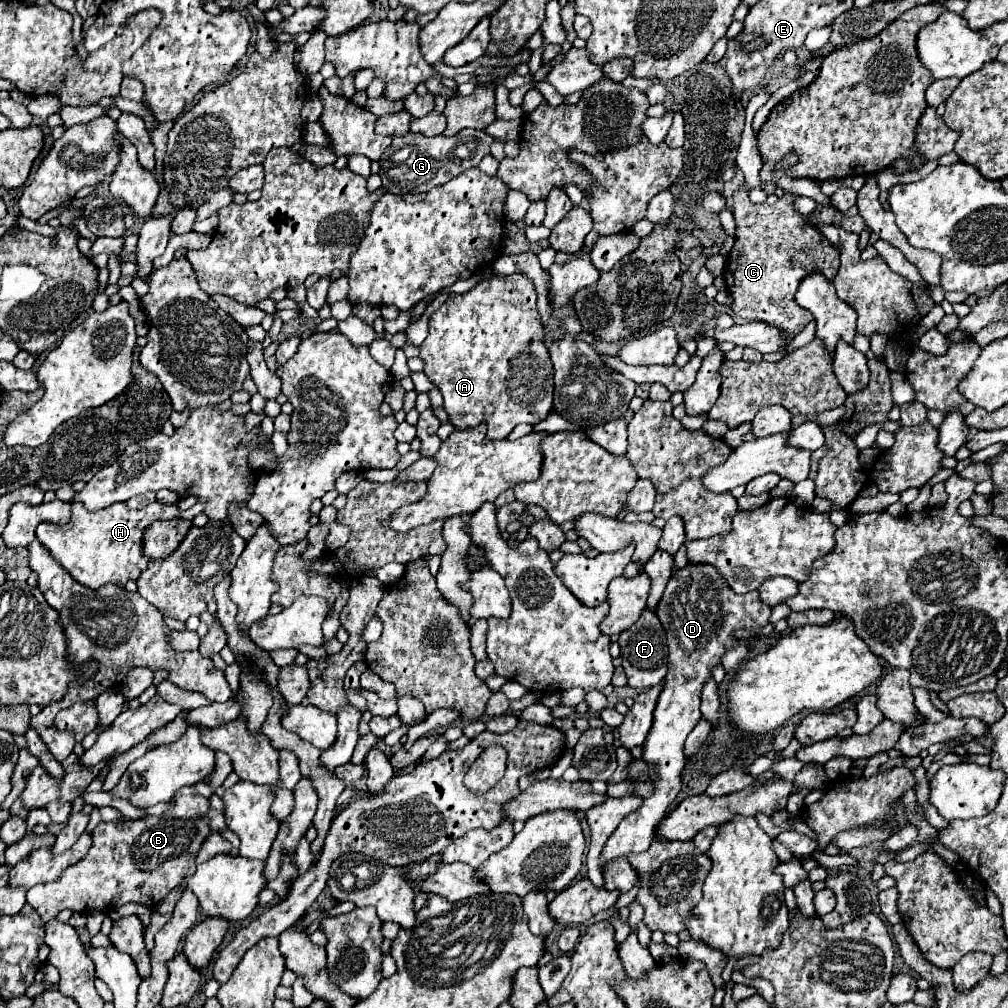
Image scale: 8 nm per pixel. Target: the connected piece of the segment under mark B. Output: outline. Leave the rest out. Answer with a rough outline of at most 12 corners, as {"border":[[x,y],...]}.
{"border":[[194,786],[164,816],[100,822],[88,854],[30,888],[44,924],[64,908],[150,910],[194,874],[210,834]]}

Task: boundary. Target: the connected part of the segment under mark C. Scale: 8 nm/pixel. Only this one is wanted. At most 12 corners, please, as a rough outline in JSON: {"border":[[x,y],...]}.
{"border":[[734,192],[724,268],[732,310],[788,336],[808,322],[800,280],[838,250],[792,208]]}

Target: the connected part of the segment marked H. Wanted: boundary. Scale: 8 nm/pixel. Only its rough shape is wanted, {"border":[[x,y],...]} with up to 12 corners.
{"border":[[176,504],[90,512],[36,538],[76,582],[124,586],[148,566],[142,530]]}

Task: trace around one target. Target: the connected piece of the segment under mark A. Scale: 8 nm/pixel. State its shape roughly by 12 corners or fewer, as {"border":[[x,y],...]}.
{"border":[[534,284],[450,296],[420,346],[454,428],[552,408]]}

